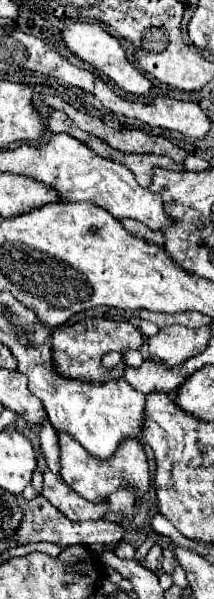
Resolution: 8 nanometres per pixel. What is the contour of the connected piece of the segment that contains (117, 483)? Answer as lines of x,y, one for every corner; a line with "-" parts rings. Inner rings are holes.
60,433
60,461
62,461
62,479
66,481
66,485
92,503
108,501
108,497
120,489
132,491
138,499
144,499
150,491
150,471
146,455
138,443
124,443
124,447
116,451
116,459
102,461
88,455
84,447
80,447
80,443
76,443
70,435

